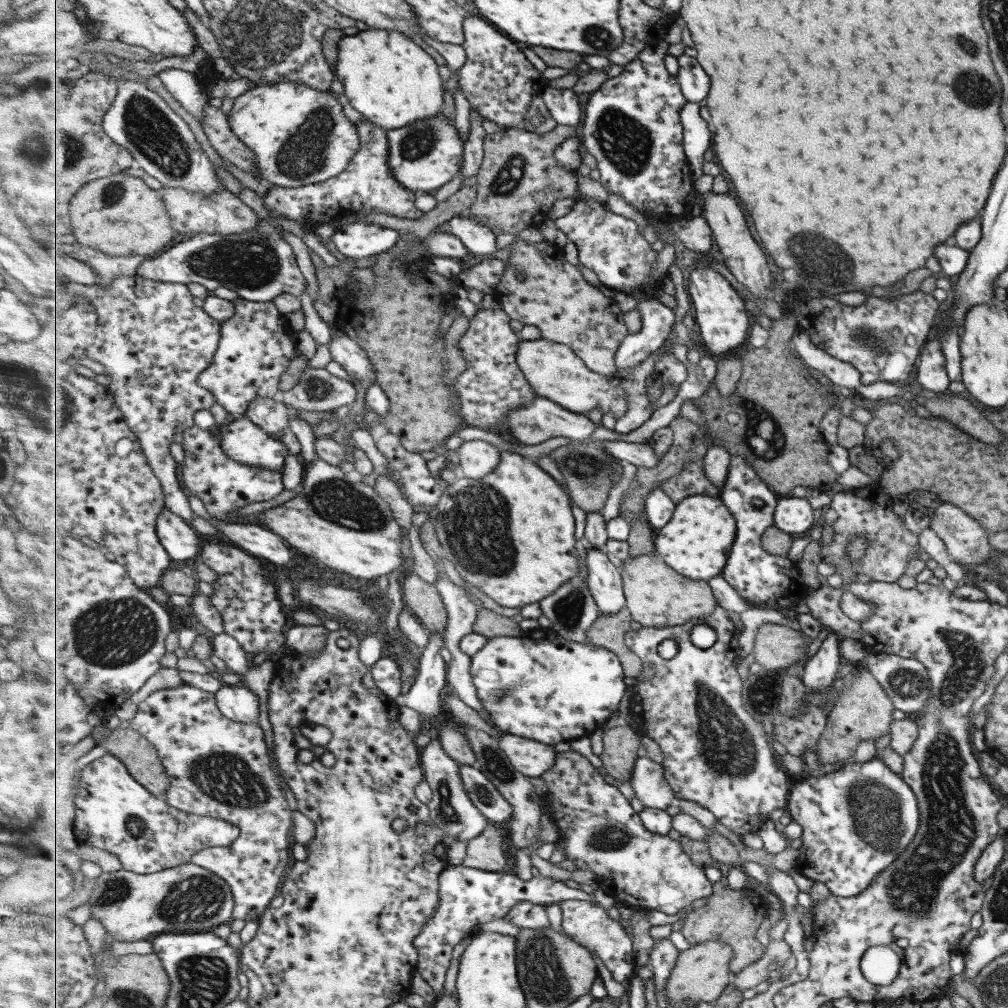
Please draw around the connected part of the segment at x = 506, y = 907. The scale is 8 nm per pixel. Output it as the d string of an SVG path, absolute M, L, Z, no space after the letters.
M451 865L441 873L441 891L439 891L439 907L431 915L429 923L423 927L415 940L419 962L417 971L421 978L433 988L436 996L441 996L445 990L447 970L453 960L455 946L471 931L487 924L491 920L504 918L517 906L518 902L529 901L538 905L559 904L565 900L586 900L597 902L605 909L611 909L618 903L617 896L611 892L597 889L593 894L587 894L579 887L570 888L563 881L541 875L531 880L523 880L516 875L499 871L484 871L461 865Z

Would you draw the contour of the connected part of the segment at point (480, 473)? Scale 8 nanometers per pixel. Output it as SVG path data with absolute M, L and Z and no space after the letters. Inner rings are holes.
M483 440L465 441L456 452L460 475L470 479L483 478L501 464L501 449Z

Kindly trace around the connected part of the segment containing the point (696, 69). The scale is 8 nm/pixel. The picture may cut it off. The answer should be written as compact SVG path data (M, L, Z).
M683 54L678 57L679 73L677 79L681 82L682 91L685 93L687 100L691 103L699 103L707 98L709 88L711 88L711 80L707 76L707 72L701 68L701 64Z

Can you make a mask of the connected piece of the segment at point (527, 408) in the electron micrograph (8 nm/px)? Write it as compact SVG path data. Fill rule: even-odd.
M537 395L529 405L521 405L513 411L509 411L507 415L507 424L513 432L513 439L519 440L524 444L541 444L554 436L566 436L572 440L589 440L593 436L593 432L597 430L599 424L589 420L587 413L571 412L563 408L560 404L553 402L550 398Z

